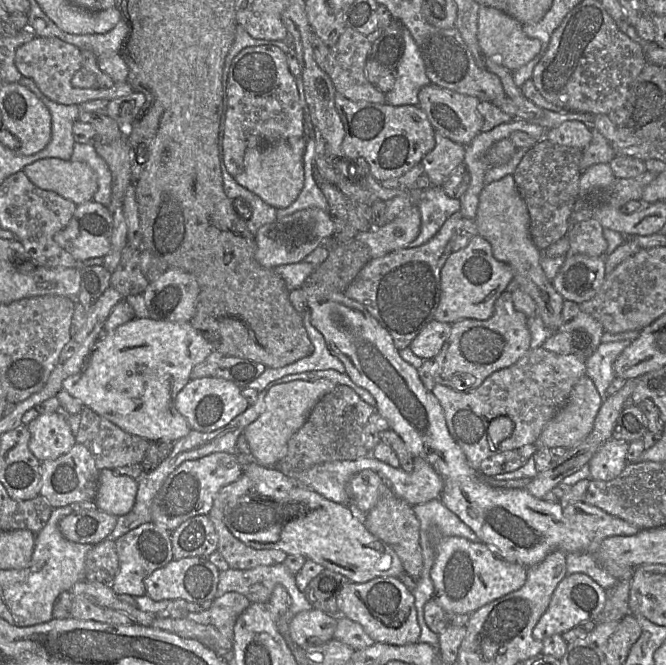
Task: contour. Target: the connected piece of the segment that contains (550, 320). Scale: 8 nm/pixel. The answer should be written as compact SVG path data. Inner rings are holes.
M506 175L484 185L479 195L475 222L478 235L490 243L494 258L512 268L514 280L519 284L519 288L535 301L538 315L546 329L550 333L558 331L562 324L562 308L565 300L557 293L542 270L540 265L542 252L531 239L529 212L513 175Z

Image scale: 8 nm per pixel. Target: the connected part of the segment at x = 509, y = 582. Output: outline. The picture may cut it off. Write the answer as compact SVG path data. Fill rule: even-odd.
M464 537L440 538L430 577L434 585L434 599L445 610L457 614L472 614L488 603L519 590L526 582L527 568L499 557L487 544Z

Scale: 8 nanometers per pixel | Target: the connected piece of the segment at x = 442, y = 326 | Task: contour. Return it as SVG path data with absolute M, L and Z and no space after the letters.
M433 319L412 340L409 348L423 360L433 360L450 335L451 324Z

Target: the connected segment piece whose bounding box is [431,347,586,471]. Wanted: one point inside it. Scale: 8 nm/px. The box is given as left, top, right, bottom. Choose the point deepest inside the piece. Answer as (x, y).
(530, 392)

